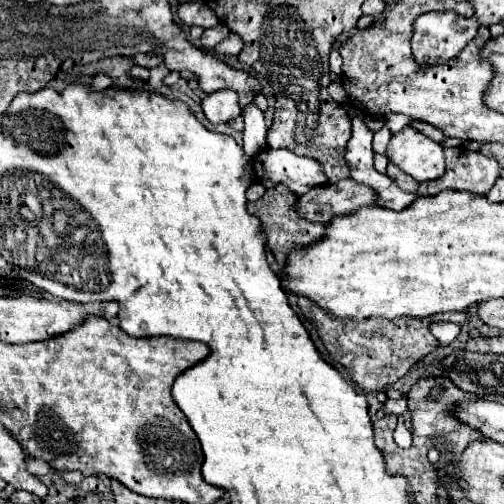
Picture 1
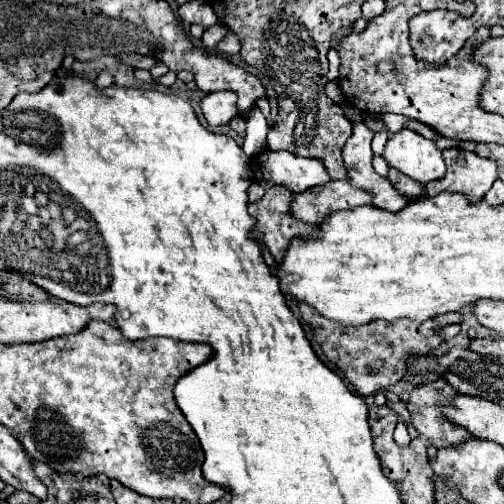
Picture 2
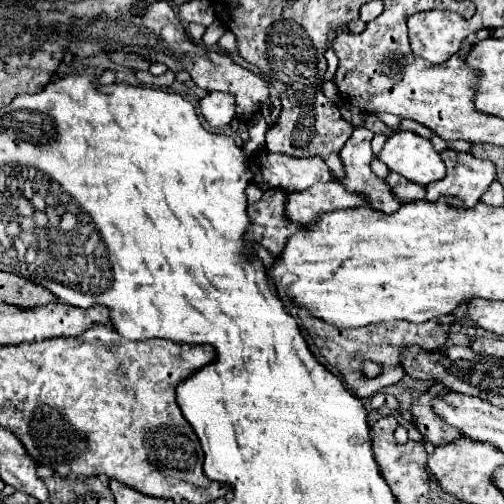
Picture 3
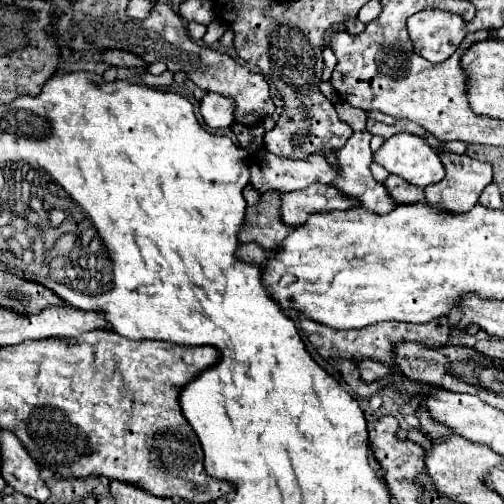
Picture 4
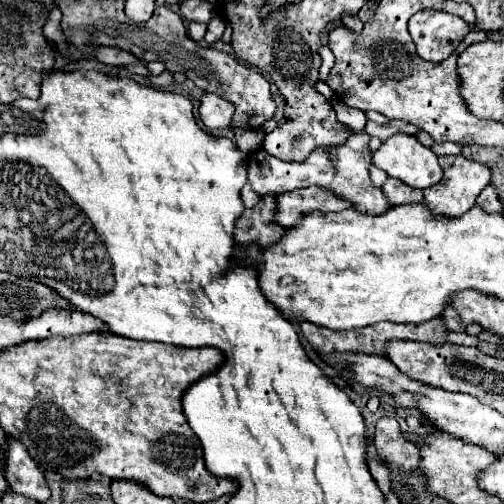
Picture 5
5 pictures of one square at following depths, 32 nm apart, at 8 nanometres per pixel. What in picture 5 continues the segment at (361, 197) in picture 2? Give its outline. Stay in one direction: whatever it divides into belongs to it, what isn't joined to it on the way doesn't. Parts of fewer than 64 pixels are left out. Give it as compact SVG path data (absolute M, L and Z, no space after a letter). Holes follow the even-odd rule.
M308 186L292 192L284 192L276 198L276 216L274 222L282 228L290 228L304 216L304 212L340 212L348 208L346 200L328 194L328 190L320 186Z

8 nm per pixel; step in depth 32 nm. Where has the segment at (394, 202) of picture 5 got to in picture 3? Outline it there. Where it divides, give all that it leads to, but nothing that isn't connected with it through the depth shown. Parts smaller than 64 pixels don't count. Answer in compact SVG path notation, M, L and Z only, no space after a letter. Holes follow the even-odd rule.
M390 172L386 178L392 194L400 202L414 202L414 200L424 200L424 188L418 184L412 184L410 180L404 180L404 176L396 176L396 172Z

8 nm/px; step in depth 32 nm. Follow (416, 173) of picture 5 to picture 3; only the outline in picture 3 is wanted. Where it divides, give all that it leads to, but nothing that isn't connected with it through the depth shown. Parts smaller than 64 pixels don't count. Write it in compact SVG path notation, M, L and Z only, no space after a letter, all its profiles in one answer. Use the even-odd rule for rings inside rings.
M414 132L392 134L376 158L384 162L390 172L396 172L420 186L442 180L446 174L440 154L426 138Z

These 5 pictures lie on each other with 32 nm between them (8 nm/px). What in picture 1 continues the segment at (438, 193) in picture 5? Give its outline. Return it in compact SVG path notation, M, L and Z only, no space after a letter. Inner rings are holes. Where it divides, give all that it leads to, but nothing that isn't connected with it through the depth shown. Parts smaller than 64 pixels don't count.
M446 148L446 174L428 182L428 194L436 196L442 190L466 190L474 196L484 196L498 178L498 164L490 156L470 152L466 148Z

